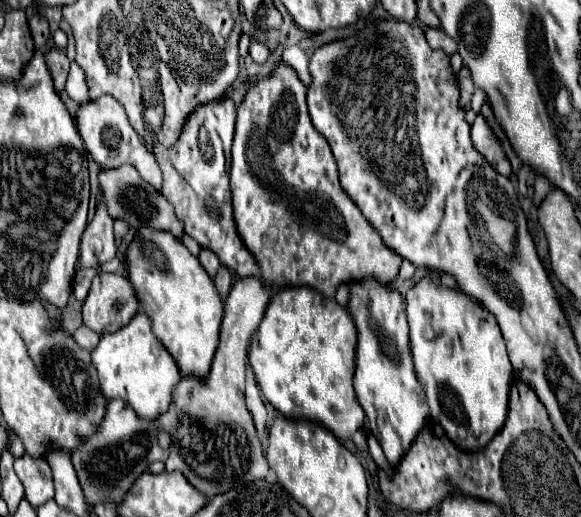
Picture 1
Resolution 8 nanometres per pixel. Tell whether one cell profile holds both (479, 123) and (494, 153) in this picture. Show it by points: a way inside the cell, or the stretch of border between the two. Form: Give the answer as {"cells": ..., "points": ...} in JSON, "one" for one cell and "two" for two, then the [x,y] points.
{"cells":"one","points":[[484,141]]}

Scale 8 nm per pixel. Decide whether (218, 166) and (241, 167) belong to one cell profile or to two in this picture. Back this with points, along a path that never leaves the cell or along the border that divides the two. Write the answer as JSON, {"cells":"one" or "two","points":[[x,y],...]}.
{"cells":"two","points":[[237,106],[229,182],[234,219],[245,247]]}

